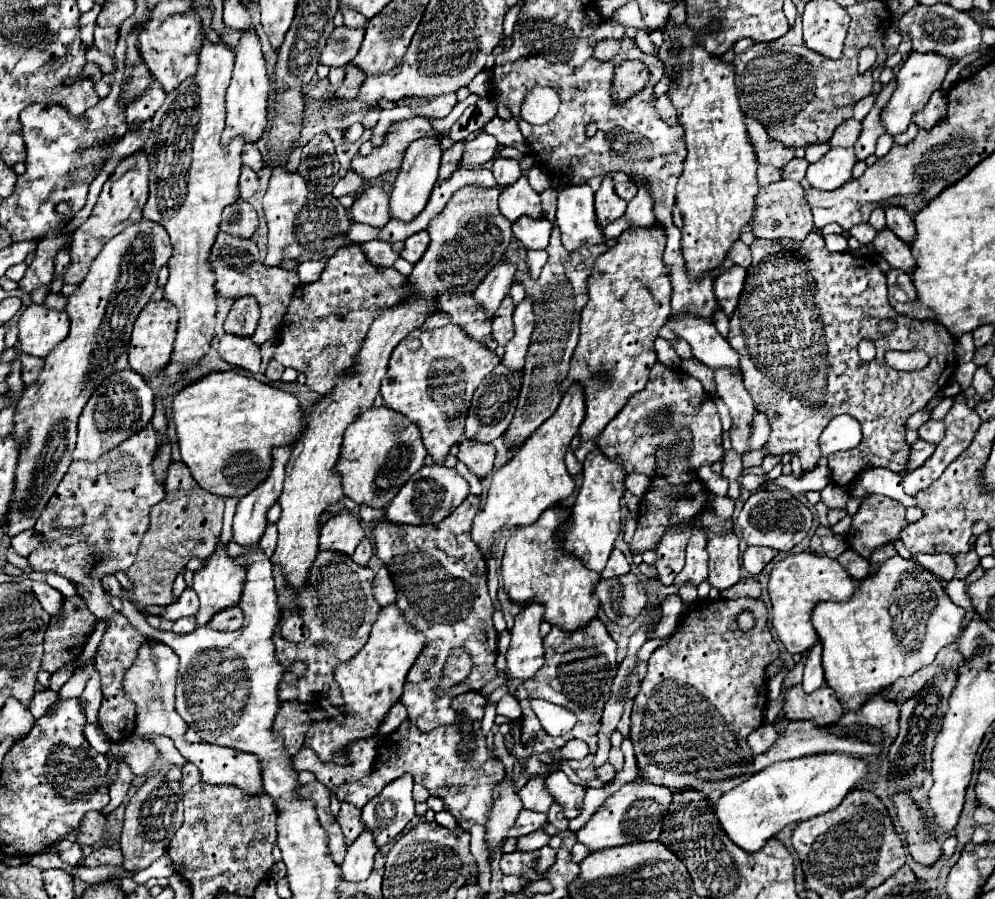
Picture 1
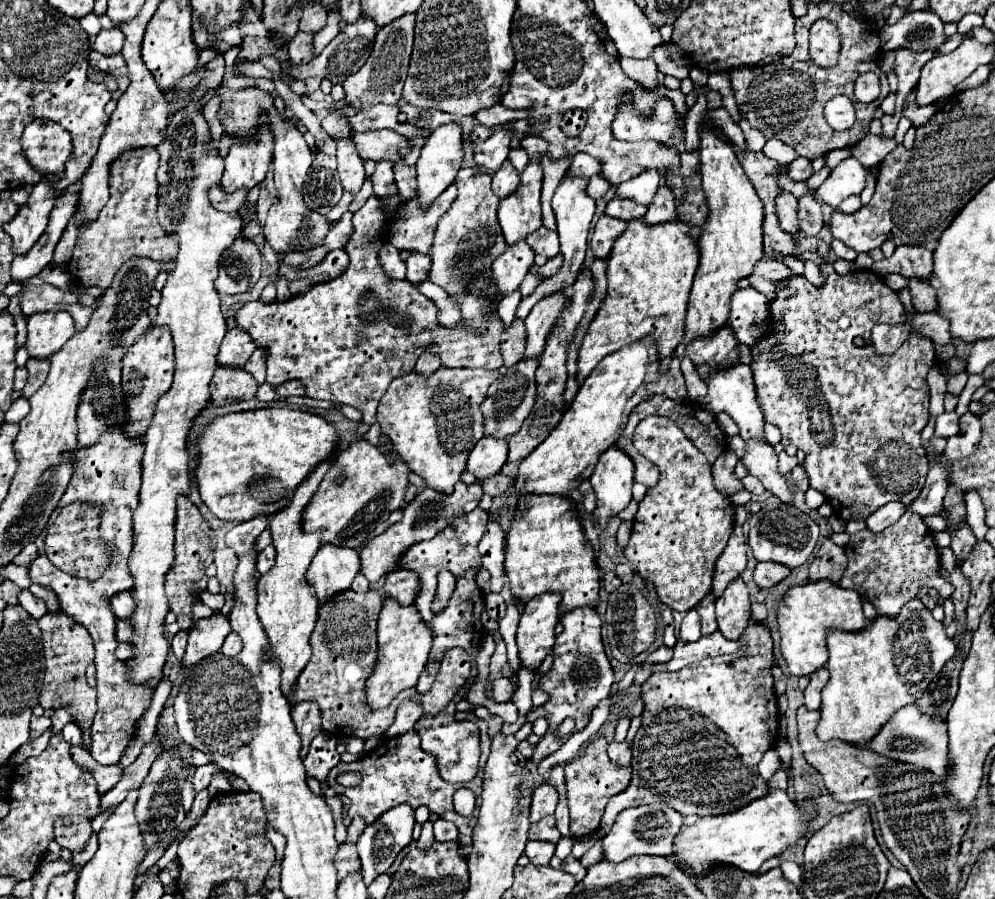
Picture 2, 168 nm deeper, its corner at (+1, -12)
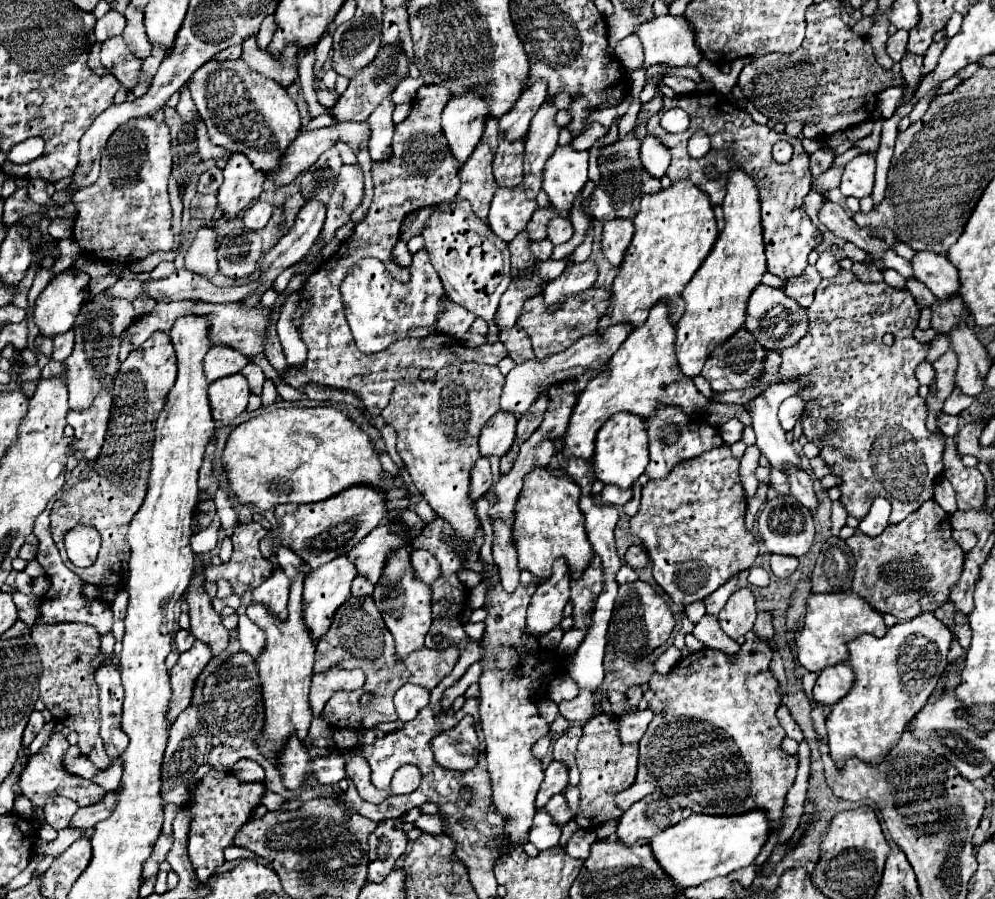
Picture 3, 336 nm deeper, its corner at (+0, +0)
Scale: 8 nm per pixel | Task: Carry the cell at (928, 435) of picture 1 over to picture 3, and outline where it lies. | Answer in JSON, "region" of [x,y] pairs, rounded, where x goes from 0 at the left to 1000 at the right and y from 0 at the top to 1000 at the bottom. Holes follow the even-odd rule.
{"region":[[[958,433],[958,437],[952,442],[950,451],[948,451],[948,459],[952,462],[964,462],[966,457],[970,457],[974,451],[978,448],[978,442],[966,437],[966,433]]]}

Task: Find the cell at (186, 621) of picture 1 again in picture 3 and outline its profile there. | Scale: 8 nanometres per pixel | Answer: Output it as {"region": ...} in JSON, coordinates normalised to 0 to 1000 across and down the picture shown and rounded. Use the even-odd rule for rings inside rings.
{"region":[[[186,700],[178,702],[178,706],[176,706],[176,717],[178,717],[180,726],[188,724],[190,720],[194,720],[194,715],[196,715],[196,709],[194,709],[190,702],[186,702]]]}

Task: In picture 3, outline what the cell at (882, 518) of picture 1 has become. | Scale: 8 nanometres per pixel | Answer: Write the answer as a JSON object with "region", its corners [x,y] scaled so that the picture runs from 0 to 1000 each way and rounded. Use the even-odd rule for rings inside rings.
{"region":[[[930,557],[922,571],[910,580],[893,584],[883,597],[869,597],[861,591],[849,604],[861,622],[857,660],[865,662],[879,680],[895,682],[904,691],[914,691],[926,682],[940,682],[954,669],[954,655],[966,642],[968,611],[956,600],[954,571],[942,557]]]}

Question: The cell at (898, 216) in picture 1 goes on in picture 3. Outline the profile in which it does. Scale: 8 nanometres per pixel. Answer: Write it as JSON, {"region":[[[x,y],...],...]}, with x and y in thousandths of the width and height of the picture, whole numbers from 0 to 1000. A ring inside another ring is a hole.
{"region":[[[922,281],[916,290],[920,308],[928,313],[942,333],[956,333],[964,328],[964,301],[956,290],[942,281]]]}

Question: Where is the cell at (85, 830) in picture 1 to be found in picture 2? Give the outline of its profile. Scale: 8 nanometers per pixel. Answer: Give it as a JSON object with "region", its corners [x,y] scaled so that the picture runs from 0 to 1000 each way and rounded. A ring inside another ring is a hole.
{"region":[[[68,909],[64,913],[56,913],[54,929],[56,929],[56,938],[60,942],[70,944],[72,949],[80,949],[92,929],[90,911]]]}

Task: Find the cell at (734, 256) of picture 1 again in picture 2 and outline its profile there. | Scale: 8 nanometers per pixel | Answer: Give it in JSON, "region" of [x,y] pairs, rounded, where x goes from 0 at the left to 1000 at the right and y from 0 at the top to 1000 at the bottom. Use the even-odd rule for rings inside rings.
{"region":[[[764,288],[760,295],[758,295],[758,301],[750,308],[754,313],[754,317],[758,321],[762,321],[764,326],[768,326],[772,333],[778,333],[778,321],[780,321],[780,315],[786,313],[788,308],[794,308],[798,306],[796,299],[792,299],[786,290],[780,290],[780,288]]]}

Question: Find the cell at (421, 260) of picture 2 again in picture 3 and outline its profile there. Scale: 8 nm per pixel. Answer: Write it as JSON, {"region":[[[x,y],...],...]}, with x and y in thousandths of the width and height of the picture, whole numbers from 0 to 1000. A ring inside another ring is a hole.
{"region":[[[427,277],[415,284],[415,293],[411,299],[413,299],[413,310],[409,315],[398,313],[385,291],[375,286],[359,290],[349,301],[343,315],[343,333],[357,382],[365,393],[381,393],[389,388],[395,379],[407,377],[411,366],[433,364],[439,357],[443,348],[441,335],[447,330],[447,324]]]}

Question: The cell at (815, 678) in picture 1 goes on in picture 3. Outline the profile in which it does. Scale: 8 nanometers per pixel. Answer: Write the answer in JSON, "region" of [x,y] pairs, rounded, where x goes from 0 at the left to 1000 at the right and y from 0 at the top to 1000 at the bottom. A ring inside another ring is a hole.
{"region":[[[847,737],[837,740],[823,749],[817,773],[823,782],[839,784],[845,775],[849,775],[849,771],[853,771],[857,758],[859,758],[859,749],[853,740],[847,740]]]}

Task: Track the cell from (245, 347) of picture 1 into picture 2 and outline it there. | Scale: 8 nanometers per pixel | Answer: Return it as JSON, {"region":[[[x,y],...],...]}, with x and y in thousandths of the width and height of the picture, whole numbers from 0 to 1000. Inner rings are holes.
{"region":[[[219,406],[211,426],[213,444],[217,451],[237,444],[253,444],[257,439],[259,426],[257,422],[243,408],[227,408]]]}

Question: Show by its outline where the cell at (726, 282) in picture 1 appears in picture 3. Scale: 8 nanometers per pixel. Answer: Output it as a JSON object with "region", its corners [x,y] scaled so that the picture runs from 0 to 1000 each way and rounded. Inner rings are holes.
{"region":[[[763,317],[757,324],[757,330],[753,330],[753,344],[751,344],[751,357],[749,366],[761,375],[761,382],[769,388],[787,390],[791,386],[797,386],[805,375],[813,370],[813,353],[809,344],[795,330],[791,330],[785,321],[777,321],[771,317]]]}

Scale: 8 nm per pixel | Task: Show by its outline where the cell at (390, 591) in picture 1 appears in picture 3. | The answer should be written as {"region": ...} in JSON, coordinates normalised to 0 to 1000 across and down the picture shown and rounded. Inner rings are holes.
{"region":[[[419,611],[413,615],[413,628],[423,646],[433,651],[441,640],[443,640],[443,628],[441,624],[427,611]]]}

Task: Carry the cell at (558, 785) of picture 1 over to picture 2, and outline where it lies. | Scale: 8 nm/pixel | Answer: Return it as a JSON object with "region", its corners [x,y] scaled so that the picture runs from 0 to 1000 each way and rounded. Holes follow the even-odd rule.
{"region":[[[597,822],[589,829],[589,833],[579,842],[579,849],[569,849],[569,889],[571,889],[571,900],[573,900],[573,927],[577,933],[595,929],[599,920],[603,918],[603,909],[607,904],[607,898],[611,889],[619,882],[623,882],[627,875],[631,875],[635,855],[627,853],[623,855],[621,851],[615,851],[615,846],[609,840],[609,822]]]}

